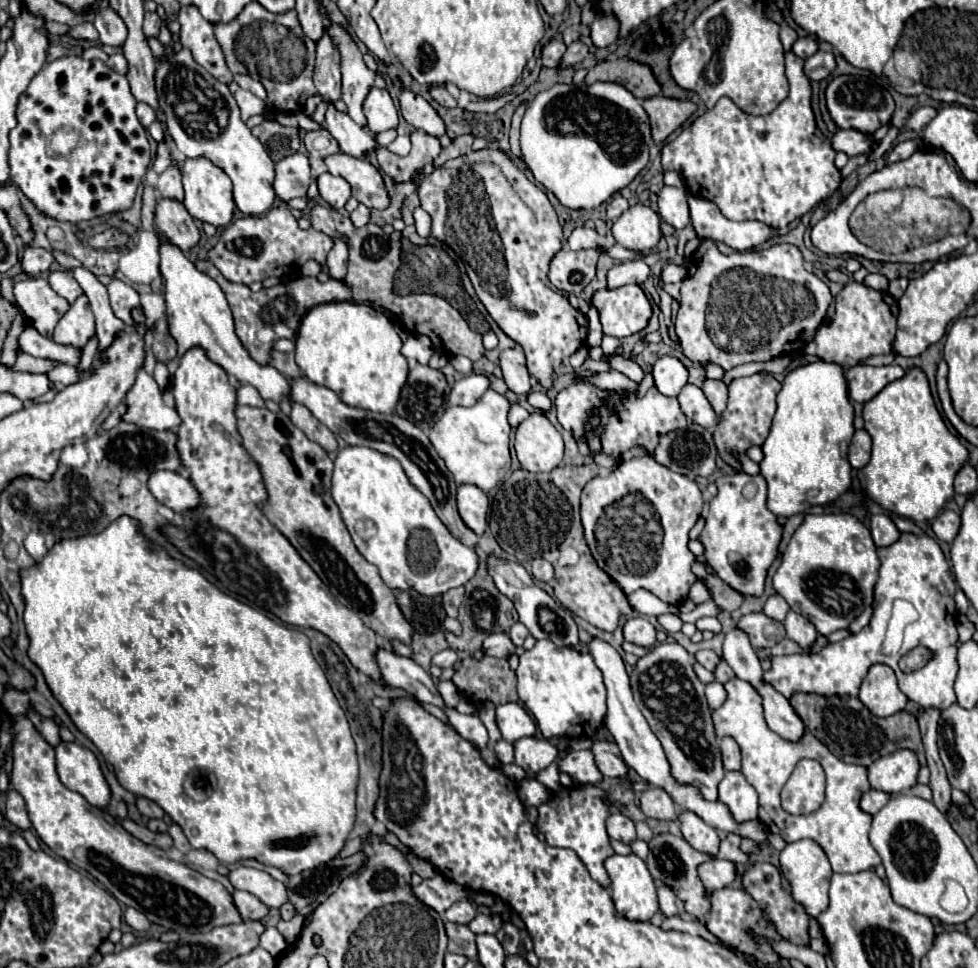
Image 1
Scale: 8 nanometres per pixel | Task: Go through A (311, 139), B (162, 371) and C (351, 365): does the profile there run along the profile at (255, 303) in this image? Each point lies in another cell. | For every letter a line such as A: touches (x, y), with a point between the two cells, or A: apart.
A: apart
B: apart
C: touches (301, 321)

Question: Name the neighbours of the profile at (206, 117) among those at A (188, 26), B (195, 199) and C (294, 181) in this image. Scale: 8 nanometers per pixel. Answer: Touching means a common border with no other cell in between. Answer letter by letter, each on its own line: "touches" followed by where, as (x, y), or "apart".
A: touches (204, 67)
B: touches (224, 173)
C: touches (273, 180)

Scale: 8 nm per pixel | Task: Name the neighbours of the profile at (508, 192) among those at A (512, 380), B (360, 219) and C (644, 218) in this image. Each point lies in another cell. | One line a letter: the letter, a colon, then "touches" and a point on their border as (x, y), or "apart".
A: touches (525, 358)
B: apart
C: apart

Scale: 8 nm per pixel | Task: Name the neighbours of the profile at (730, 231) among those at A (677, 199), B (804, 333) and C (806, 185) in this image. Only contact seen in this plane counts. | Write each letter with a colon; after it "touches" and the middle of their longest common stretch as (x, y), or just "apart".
A: touches (688, 208)
B: touches (709, 239)
C: touches (727, 217)

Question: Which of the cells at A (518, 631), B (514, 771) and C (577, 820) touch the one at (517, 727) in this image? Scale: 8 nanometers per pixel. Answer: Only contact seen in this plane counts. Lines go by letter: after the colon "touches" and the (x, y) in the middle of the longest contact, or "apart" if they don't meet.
A: apart
B: apart
C: apart

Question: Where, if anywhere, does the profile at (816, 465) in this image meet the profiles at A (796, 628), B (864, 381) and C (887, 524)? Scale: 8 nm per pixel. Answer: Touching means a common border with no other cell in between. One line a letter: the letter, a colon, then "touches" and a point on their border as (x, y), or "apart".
A: apart
B: touches (847, 386)
C: apart

